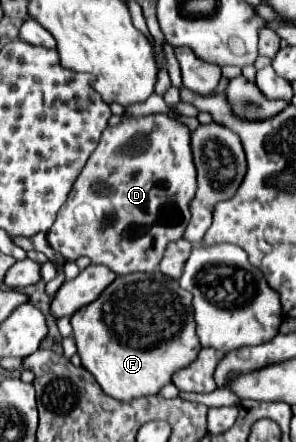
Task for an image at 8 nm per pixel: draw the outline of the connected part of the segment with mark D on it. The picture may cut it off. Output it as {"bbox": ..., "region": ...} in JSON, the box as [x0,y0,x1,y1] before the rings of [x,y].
{"bbox":[48,114,196,274],"region":[[[148,114],[140,118],[122,118],[118,126],[106,126],[102,138],[88,158],[66,206],[58,212],[48,232],[50,246],[58,250],[66,262],[88,256],[94,264],[110,266],[116,274],[156,272],[168,242],[182,238],[190,222],[190,200],[196,194],[196,168],[190,150],[190,130],[168,114]]]}

